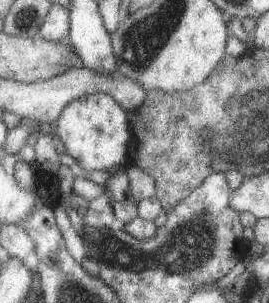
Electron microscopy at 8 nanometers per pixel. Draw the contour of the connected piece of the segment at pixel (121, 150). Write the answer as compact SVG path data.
M88 95L72 101L62 117L58 119L58 137L64 141L64 151L86 171L110 171L126 163L126 153L130 145L128 135L128 113L122 111L114 99L108 95Z

